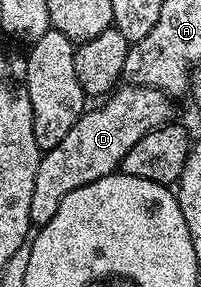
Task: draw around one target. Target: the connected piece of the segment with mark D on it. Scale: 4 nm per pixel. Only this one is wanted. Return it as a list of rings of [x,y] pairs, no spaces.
[[[147,86],[118,87],[102,104],[105,104],[102,108],[90,107],[82,112],[75,126],[67,130],[63,142],[42,155],[35,174],[35,191],[31,193],[31,221],[34,225],[51,222],[55,210],[59,210],[59,202],[63,202],[71,190],[79,190],[79,186],[87,186],[87,182],[114,175],[127,150],[131,150],[139,138],[174,119],[174,101],[165,93]]]

